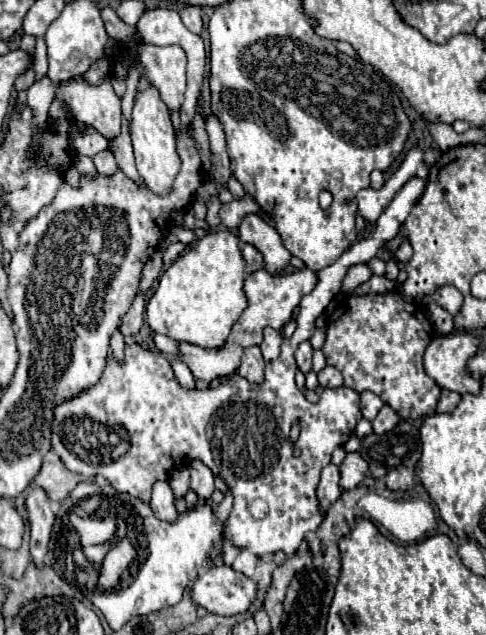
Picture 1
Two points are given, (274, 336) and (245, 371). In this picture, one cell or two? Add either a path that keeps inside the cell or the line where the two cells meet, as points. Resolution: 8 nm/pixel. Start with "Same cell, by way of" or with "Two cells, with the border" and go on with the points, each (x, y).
Two cells, with the border (259, 345), (262, 356), (264, 357), (265, 361)

